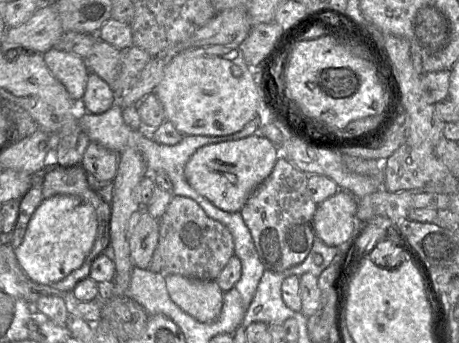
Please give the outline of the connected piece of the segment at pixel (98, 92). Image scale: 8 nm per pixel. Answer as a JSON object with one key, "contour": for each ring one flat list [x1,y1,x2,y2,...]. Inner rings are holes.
{"contour":[[90,72,78,111,102,114,117,103,118,97,97,74]]}

